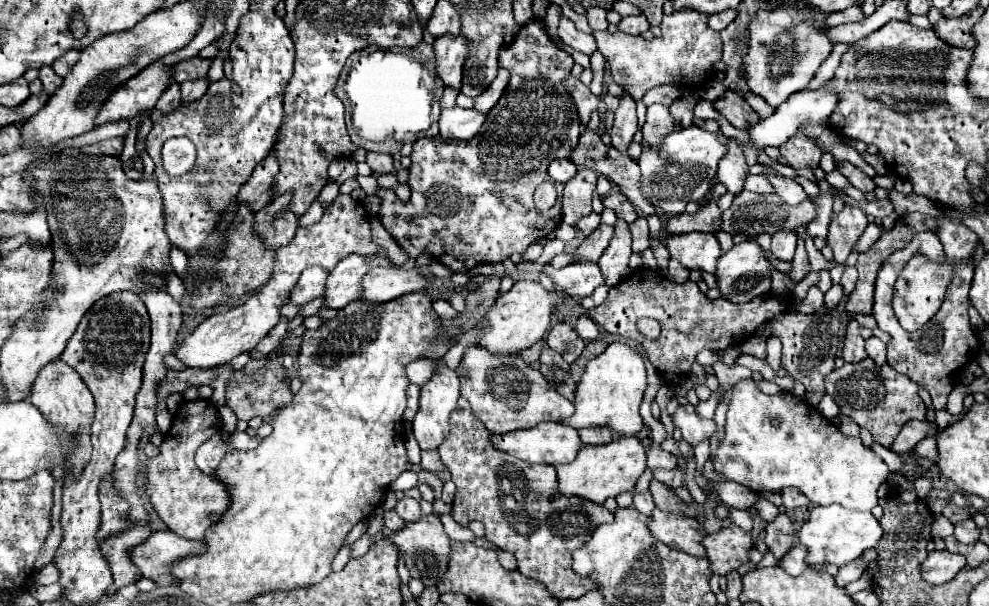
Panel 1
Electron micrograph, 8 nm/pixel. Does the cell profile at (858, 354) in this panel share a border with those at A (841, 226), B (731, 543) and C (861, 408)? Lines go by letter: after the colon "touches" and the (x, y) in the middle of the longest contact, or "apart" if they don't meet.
A: apart
B: apart
C: touches (857, 361)

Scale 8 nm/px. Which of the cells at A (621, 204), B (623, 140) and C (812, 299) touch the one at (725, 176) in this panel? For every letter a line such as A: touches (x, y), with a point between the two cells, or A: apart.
A: apart
B: apart
C: apart

